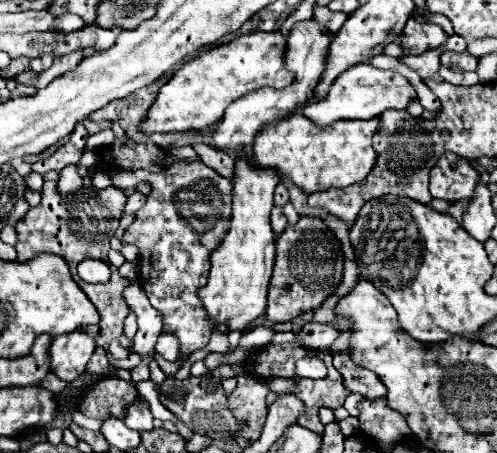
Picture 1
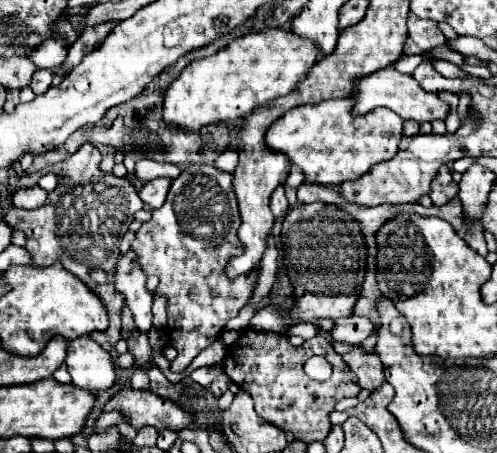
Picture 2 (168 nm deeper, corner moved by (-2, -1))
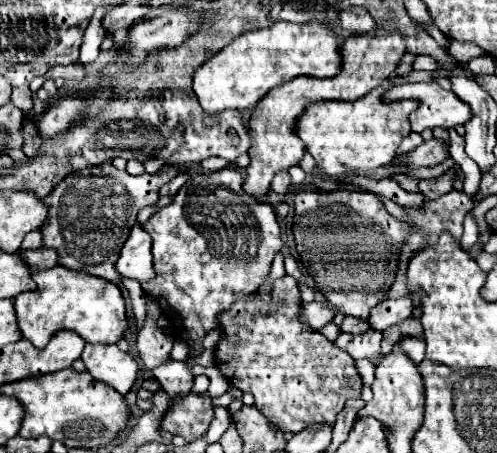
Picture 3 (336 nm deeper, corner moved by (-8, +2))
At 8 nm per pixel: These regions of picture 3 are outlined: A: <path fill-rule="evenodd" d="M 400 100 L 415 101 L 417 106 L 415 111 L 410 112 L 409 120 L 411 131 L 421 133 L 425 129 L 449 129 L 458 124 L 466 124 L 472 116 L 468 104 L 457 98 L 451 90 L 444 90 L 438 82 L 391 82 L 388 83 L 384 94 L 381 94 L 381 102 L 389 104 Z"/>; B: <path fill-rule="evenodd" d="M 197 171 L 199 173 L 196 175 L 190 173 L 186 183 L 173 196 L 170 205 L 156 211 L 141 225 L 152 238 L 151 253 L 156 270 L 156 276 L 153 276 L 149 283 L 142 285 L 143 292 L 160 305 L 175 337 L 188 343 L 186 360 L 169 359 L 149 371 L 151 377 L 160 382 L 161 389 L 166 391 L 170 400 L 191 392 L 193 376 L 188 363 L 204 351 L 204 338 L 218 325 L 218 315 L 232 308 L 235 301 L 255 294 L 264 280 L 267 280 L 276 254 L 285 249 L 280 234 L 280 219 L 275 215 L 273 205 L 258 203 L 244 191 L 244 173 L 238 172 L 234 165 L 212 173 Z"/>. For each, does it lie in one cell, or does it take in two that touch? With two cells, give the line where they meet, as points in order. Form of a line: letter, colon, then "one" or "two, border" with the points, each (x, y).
A: one
B: one

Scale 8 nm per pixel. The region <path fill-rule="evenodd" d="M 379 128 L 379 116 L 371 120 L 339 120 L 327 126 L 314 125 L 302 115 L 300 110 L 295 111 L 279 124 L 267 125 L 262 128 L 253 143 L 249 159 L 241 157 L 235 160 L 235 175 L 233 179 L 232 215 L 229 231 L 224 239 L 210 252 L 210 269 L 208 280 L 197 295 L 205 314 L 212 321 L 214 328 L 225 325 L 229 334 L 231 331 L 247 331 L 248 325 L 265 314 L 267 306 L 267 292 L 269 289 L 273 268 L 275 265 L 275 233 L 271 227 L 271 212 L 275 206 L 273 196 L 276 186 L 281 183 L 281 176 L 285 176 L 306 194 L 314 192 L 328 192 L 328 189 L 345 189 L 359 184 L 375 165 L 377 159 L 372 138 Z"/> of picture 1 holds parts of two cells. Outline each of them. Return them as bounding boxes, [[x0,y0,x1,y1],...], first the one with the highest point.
[[249,111,379,194],[197,157,281,334]]

